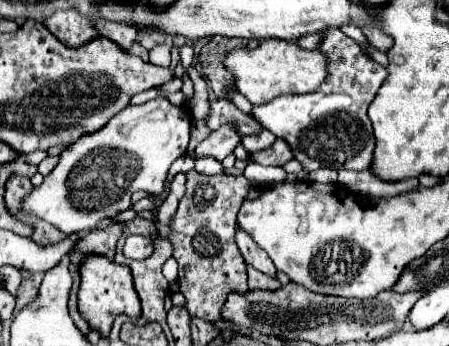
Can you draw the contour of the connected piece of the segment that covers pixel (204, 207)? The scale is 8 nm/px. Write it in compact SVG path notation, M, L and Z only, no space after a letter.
M187 173L187 191L169 223L171 235L167 239L173 245L173 259L179 263L177 281L187 299L185 307L191 317L217 323L221 321L221 309L227 295L245 295L249 291L245 263L235 243L235 219L239 203L243 203L251 187L253 183L243 175Z

